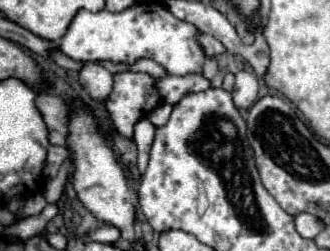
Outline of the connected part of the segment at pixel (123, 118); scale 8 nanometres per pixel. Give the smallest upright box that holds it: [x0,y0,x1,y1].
[105,73,163,139]

